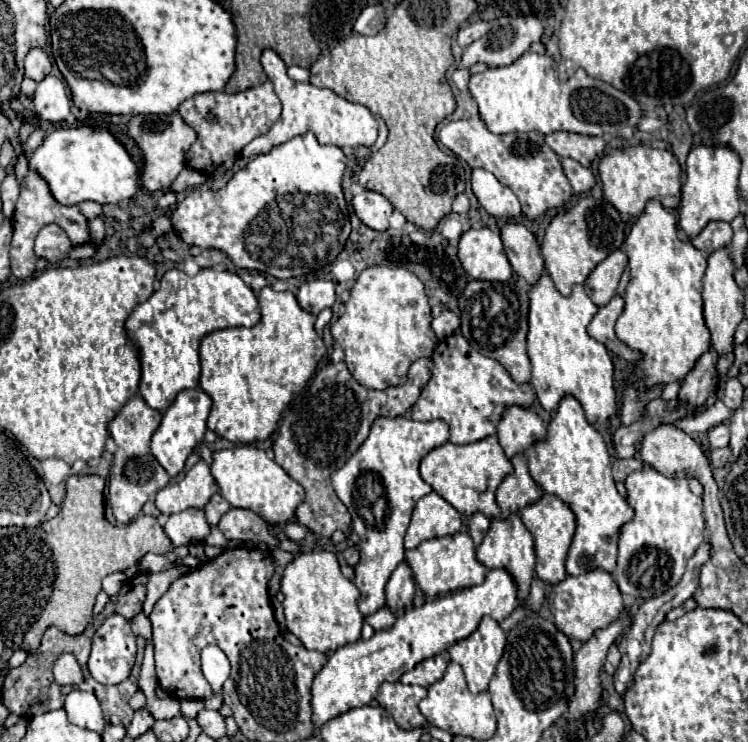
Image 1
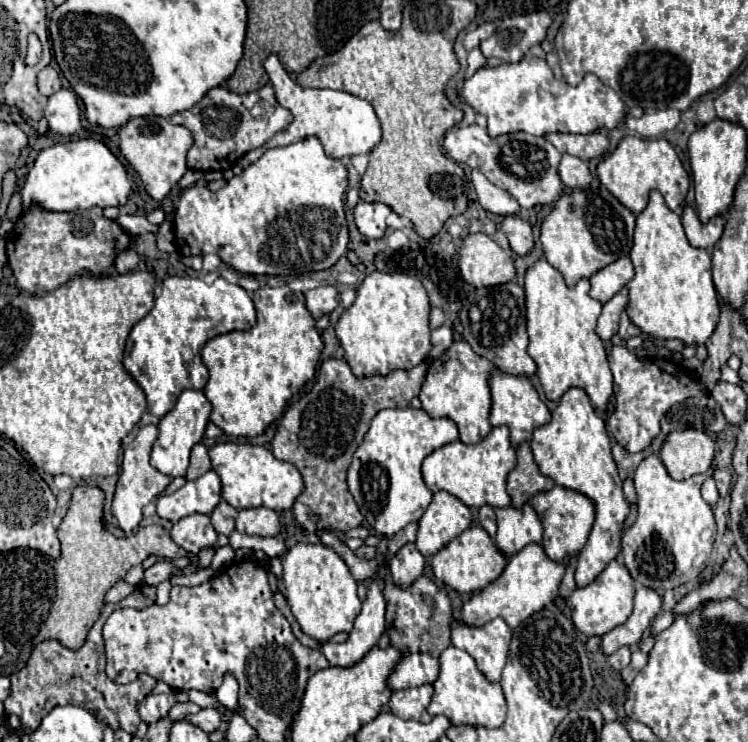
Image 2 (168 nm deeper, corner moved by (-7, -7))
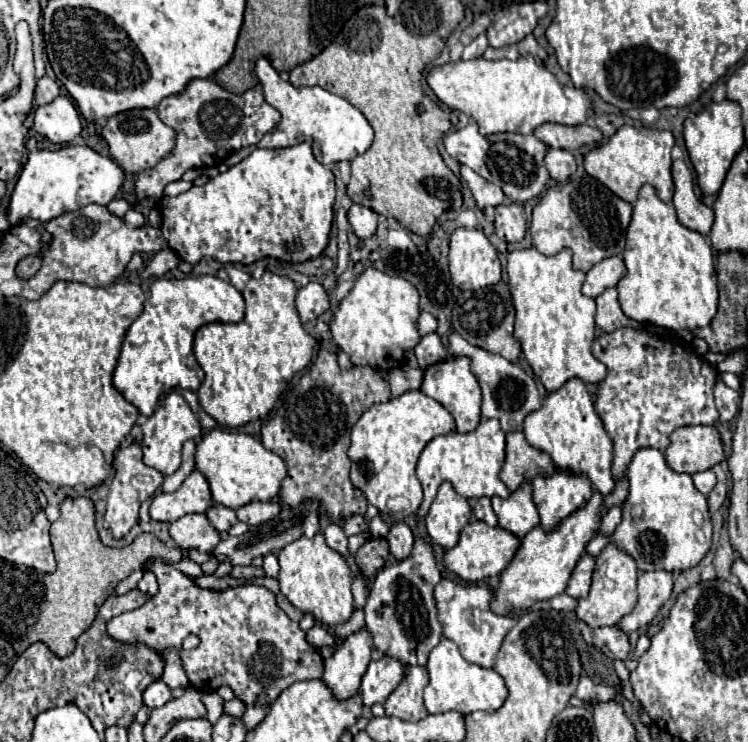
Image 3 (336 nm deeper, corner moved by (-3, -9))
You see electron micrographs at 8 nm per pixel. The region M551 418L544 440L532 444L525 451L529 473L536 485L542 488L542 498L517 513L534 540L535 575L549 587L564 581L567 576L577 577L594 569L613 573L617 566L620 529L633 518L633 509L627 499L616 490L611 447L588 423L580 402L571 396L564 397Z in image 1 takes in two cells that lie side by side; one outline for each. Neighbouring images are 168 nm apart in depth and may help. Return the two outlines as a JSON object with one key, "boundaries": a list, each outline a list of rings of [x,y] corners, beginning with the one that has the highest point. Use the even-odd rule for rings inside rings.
{"boundaries":[[[[564,397],[558,409],[551,414],[551,418],[544,440],[532,444],[532,447],[525,451],[525,457],[532,480],[542,488],[543,494],[556,495],[572,509],[576,518],[576,530],[565,563],[567,576],[577,577],[594,569],[602,569],[611,574],[617,566],[620,529],[633,518],[633,509],[628,505],[627,499],[616,490],[611,447],[599,431],[588,423],[582,405],[574,397]]],[[[543,494],[542,498],[517,513],[530,531],[534,540],[535,549],[535,575],[549,587],[564,581],[567,577],[565,563],[576,530],[576,518],[566,503],[556,495]]]]}

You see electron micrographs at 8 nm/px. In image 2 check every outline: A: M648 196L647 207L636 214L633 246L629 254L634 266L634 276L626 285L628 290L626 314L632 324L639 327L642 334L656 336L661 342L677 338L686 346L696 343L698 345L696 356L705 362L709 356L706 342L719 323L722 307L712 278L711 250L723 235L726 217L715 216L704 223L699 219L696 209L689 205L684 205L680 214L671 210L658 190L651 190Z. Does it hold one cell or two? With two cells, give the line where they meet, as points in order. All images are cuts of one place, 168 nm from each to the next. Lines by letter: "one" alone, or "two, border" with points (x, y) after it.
A: two, border (680, 213), (681, 225), (686, 238), (693, 245), (710, 250)

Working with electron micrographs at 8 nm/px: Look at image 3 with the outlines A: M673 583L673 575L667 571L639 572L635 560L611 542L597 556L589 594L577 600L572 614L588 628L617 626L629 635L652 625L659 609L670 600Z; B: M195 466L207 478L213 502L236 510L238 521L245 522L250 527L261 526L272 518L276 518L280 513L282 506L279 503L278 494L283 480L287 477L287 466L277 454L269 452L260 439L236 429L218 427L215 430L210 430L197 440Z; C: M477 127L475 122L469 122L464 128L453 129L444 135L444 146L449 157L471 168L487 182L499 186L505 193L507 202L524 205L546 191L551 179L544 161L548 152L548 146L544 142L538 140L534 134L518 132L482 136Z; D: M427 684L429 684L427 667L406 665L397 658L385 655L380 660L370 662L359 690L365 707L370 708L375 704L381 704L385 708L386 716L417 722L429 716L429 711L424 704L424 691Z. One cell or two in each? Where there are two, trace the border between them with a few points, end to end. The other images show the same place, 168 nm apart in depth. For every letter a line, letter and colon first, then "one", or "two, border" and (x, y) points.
A: two, border (639, 572), (636, 585), (637, 598), (634, 606), (616, 625)
B: two, border (277, 500), (250, 501), (236, 511)
C: one
D: two, border (408, 665), (402, 680), (381, 704)

